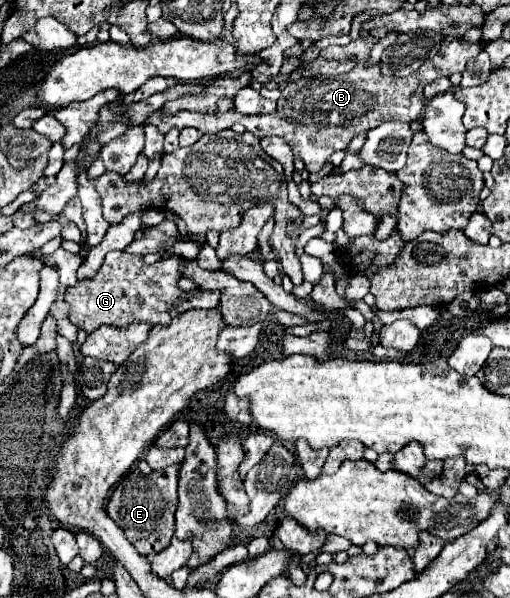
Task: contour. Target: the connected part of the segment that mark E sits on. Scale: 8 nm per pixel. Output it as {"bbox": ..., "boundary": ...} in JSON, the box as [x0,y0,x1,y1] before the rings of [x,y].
{"bbox":[109,466,179,554],"boundary":[[[167,466],[163,470],[151,472],[149,476],[141,474],[137,468],[125,474],[125,478],[115,486],[109,502],[109,518],[125,532],[129,542],[137,548],[139,554],[161,552],[169,546],[175,532],[175,508],[177,508],[177,470],[179,466]]]}

